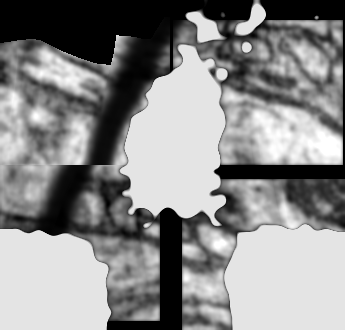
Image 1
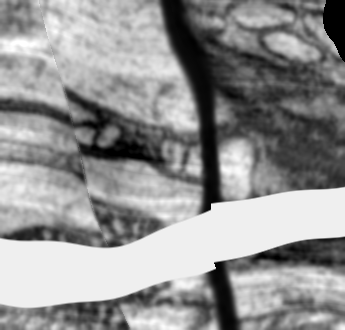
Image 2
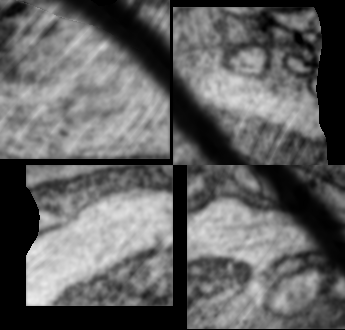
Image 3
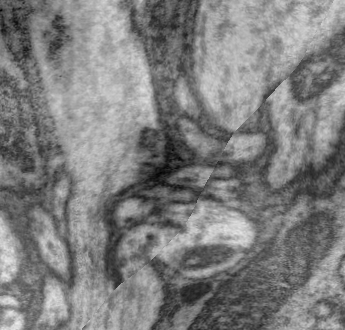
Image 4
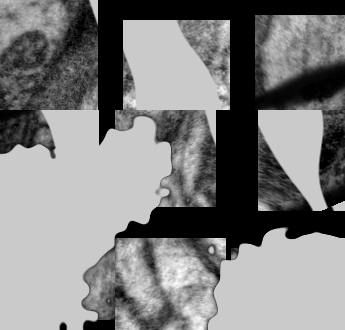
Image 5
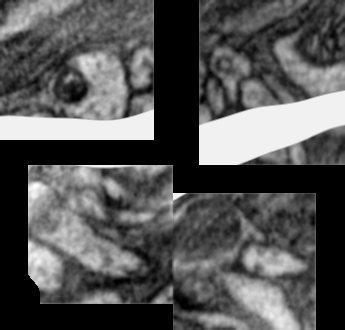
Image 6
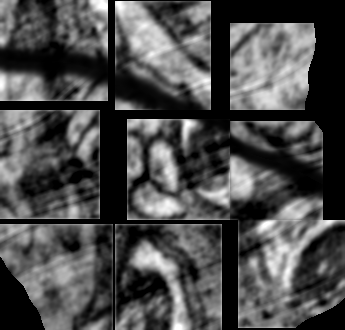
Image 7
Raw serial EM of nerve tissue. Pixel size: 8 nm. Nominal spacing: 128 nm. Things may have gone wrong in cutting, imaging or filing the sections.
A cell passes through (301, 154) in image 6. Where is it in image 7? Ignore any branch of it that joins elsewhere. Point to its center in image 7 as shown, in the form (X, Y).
(147, 199)

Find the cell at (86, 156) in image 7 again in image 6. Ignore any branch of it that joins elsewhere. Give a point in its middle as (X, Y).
(228, 64)

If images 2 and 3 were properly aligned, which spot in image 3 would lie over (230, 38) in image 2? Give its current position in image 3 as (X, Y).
(217, 78)

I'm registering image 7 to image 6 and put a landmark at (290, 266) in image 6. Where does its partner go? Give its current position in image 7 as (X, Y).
(262, 209)

